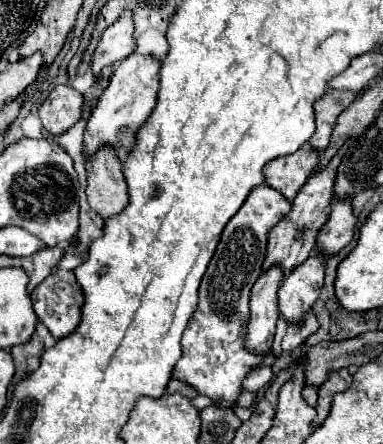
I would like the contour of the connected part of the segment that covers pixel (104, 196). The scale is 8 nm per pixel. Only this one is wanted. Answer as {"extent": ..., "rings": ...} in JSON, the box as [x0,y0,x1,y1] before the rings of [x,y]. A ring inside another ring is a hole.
{"extent":[87,148,129,218],"rings":[[[113,148],[99,150],[87,162],[87,202],[101,218],[115,216],[129,202],[127,182]]]}

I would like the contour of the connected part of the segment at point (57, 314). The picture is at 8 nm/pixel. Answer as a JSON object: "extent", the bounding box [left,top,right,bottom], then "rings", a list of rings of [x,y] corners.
{"extent":[31,238,85,340],"rings":[[[75,238],[75,244],[69,246],[69,250],[61,258],[61,262],[51,270],[51,274],[31,294],[33,308],[35,308],[35,314],[39,316],[39,322],[47,326],[47,330],[51,332],[51,336],[55,340],[61,340],[61,338],[73,334],[81,322],[85,294],[83,294],[83,290],[75,278],[75,268],[81,266],[83,262],[85,262],[85,254],[77,252],[77,238]]]}

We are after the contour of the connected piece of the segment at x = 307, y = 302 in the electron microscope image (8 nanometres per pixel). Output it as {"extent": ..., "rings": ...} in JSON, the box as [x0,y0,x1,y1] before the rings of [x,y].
{"extent":[279,256,325,326],"rings":[[[311,256],[299,264],[279,288],[279,314],[289,326],[299,324],[301,318],[319,298],[325,276],[325,258]]]}

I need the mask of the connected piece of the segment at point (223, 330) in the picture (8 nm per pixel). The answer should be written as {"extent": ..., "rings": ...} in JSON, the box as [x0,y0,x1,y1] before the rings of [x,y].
{"extent":[173,184,291,408],"rings":[[[261,184],[249,192],[243,208],[225,226],[221,242],[209,262],[209,270],[201,282],[199,306],[193,312],[181,340],[183,356],[173,368],[173,378],[191,384],[199,394],[215,398],[221,408],[237,402],[245,374],[261,364],[261,356],[253,356],[243,348],[245,326],[249,320],[249,294],[261,274],[265,260],[267,234],[291,210],[291,202],[279,190]]]}

